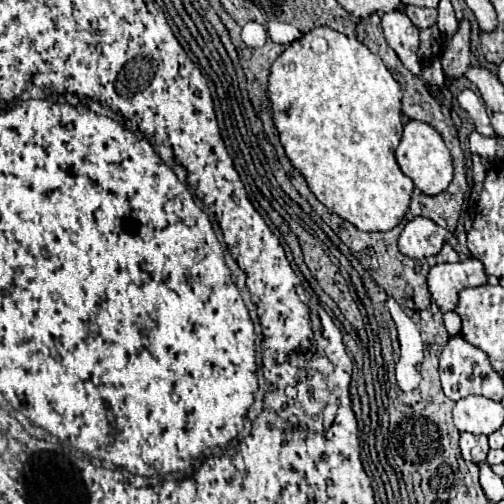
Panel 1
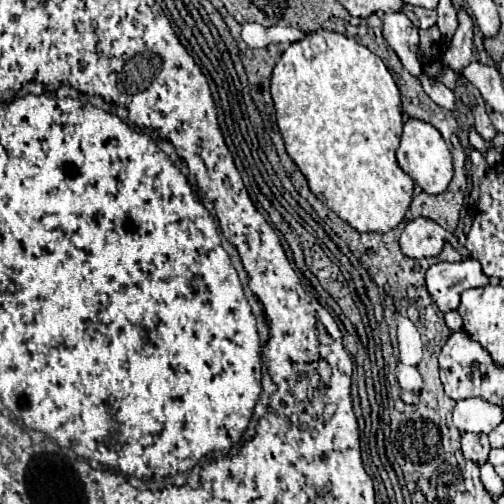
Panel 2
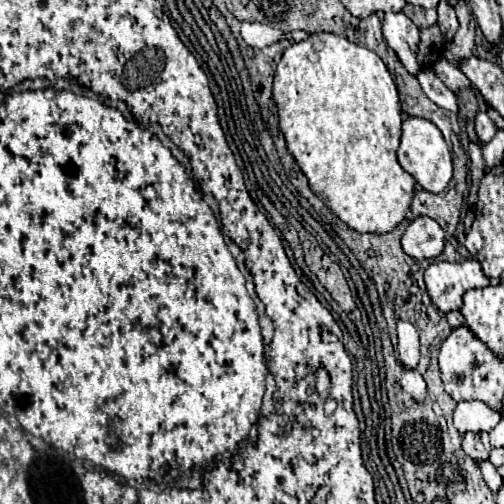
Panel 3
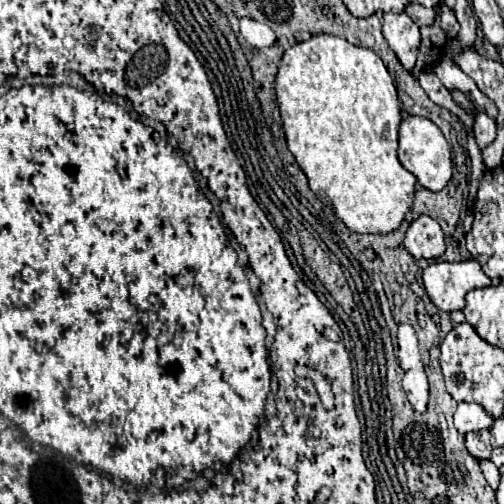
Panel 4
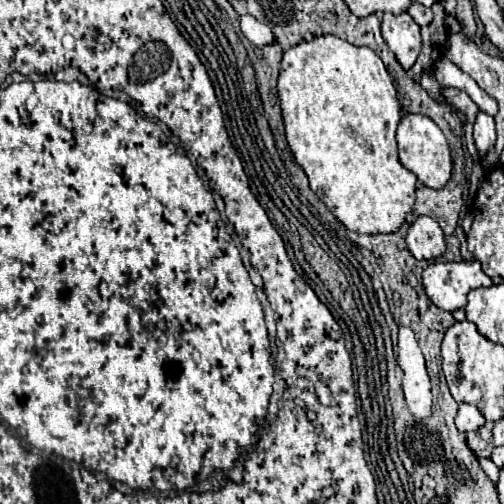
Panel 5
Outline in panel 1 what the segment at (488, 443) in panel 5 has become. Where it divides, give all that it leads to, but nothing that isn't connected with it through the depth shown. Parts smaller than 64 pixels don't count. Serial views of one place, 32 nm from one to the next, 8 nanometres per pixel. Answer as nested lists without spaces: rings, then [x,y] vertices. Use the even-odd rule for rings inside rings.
[[[468,432],[460,434],[460,452],[468,462],[484,462],[488,454],[488,440],[484,436],[474,436]]]

